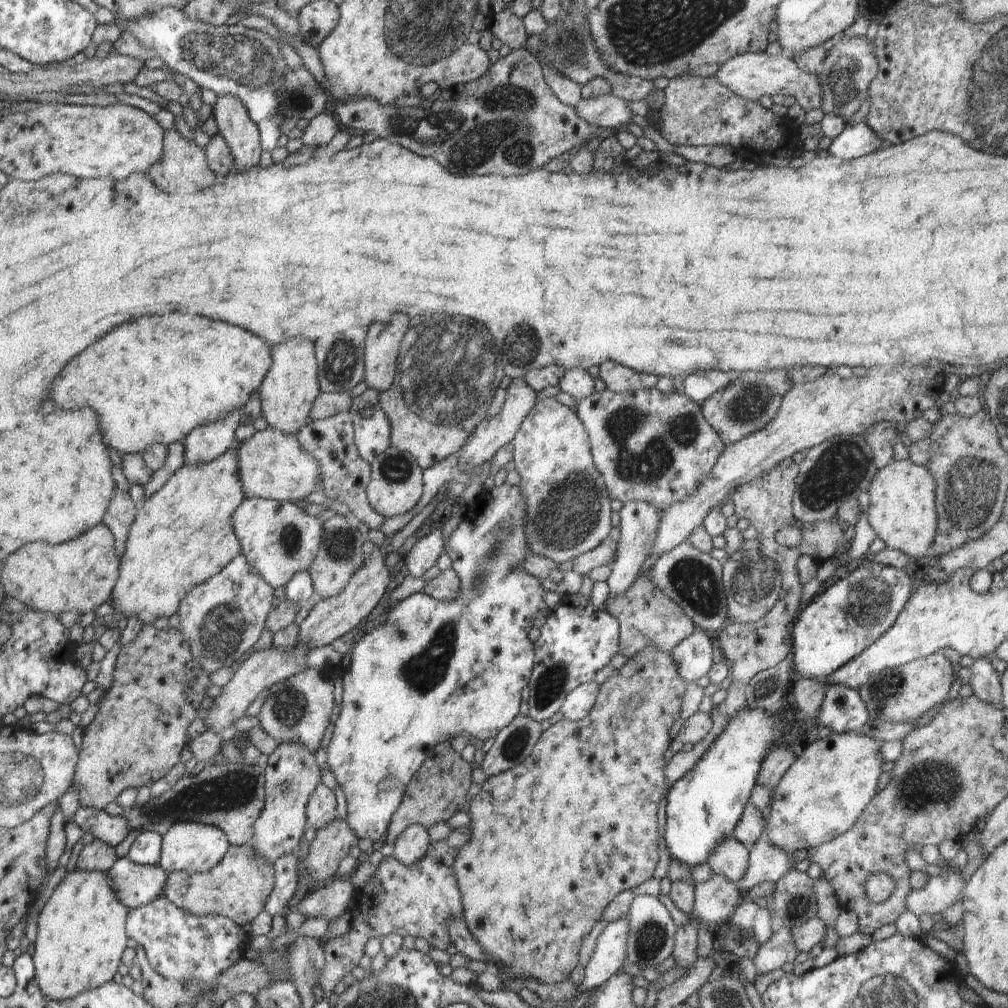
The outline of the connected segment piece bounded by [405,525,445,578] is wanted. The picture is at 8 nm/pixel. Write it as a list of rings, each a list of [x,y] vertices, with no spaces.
[[[439,525],[430,534],[418,539],[407,553],[405,564],[414,578],[422,578],[424,572],[436,565],[436,561],[443,554],[445,544],[441,531],[442,527]]]

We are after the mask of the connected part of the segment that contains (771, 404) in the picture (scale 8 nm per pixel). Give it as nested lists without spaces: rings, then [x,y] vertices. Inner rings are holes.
[[[764,370],[764,372],[742,372],[725,389],[719,390],[701,403],[706,422],[718,433],[724,446],[737,443],[761,431],[769,425],[781,407],[784,395],[792,388],[786,370]]]

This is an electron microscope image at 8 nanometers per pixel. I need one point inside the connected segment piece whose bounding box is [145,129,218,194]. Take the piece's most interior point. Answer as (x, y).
(183, 165)

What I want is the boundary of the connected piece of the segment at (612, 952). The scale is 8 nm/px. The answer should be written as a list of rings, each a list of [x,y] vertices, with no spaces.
[[[620,917],[616,920],[610,921],[604,928],[603,932],[597,938],[596,947],[591,956],[591,959],[587,966],[585,966],[585,973],[583,976],[582,988],[589,990],[590,988],[595,989],[600,986],[603,982],[606,982],[616,971],[620,971],[627,960],[627,940],[629,933],[629,922],[626,917]]]

